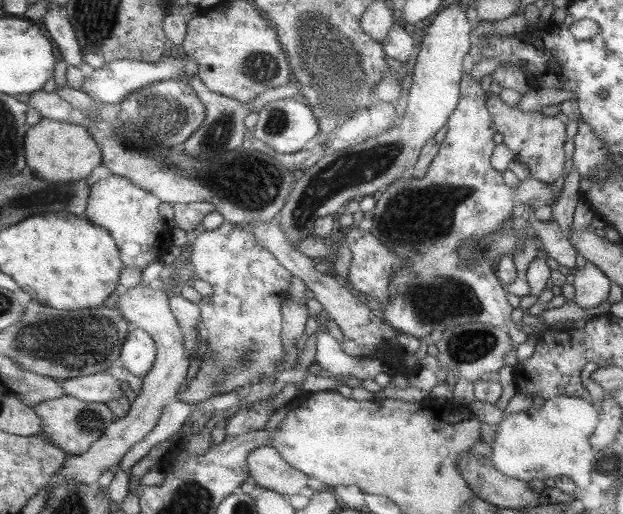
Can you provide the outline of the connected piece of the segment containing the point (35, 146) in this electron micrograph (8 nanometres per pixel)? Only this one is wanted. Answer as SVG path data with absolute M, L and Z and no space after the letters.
M46 118L30 127L26 136L26 157L35 176L54 184L87 181L93 176L93 170L104 164L102 148L87 127Z

